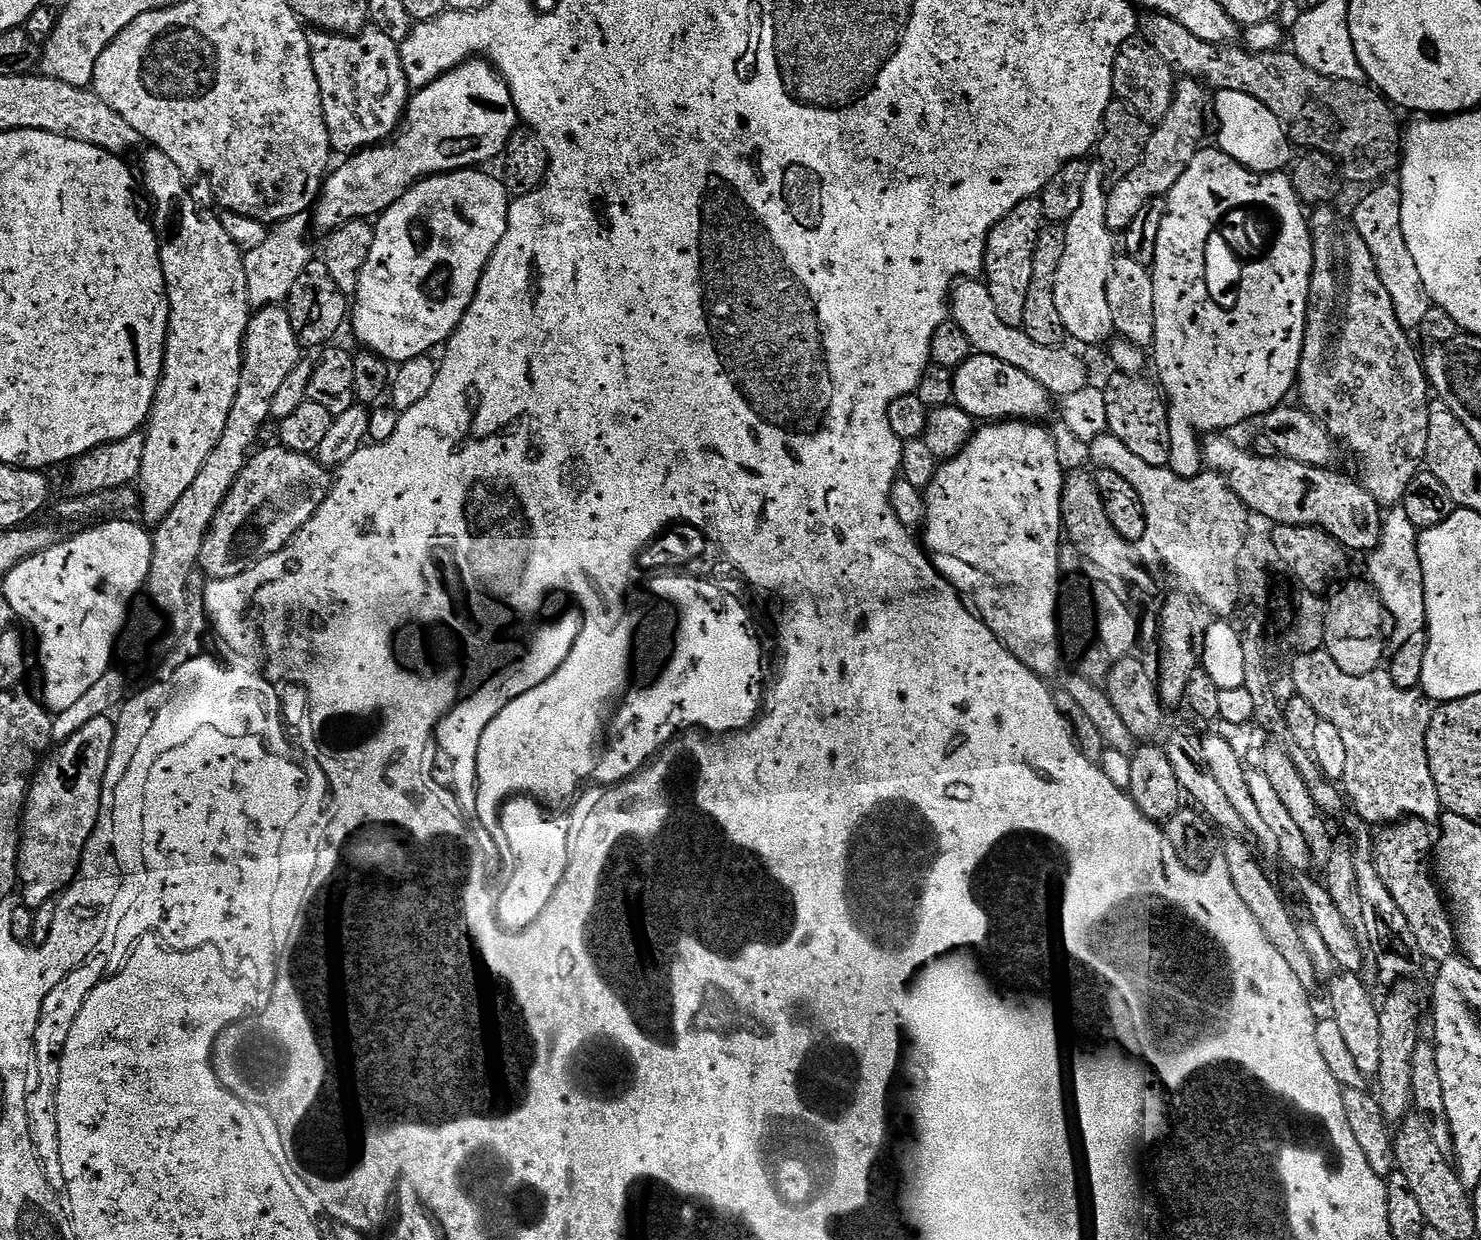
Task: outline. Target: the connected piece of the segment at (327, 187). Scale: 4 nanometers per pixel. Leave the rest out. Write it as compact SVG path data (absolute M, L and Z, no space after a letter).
M487 59L468 60L444 76L438 77L433 84L419 89L409 99L408 111L404 114L399 135L383 144L349 155L345 159L348 161L325 179L314 205L316 224L324 234L331 234L351 220L379 217L380 213L394 206L398 198L402 198L414 188L419 180L445 172L472 170L477 166L484 166L487 160L492 160L495 156L497 159L508 147L508 140L514 135L517 127L516 103L504 77Z

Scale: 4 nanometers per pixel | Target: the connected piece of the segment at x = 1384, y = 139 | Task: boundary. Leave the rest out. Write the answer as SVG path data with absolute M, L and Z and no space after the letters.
M1213 44L1212 45L1212 82L1211 87L1216 90L1238 90L1242 94L1250 94L1250 98L1258 98L1258 102L1262 102L1262 106L1266 106L1266 110L1270 110L1270 114L1274 114L1274 118L1278 118L1278 122L1282 122L1282 126L1286 130L1288 139L1292 141L1297 149L1307 150L1309 152L1321 152L1326 154L1332 160L1335 160L1345 181L1353 180L1356 184L1368 184L1364 186L1375 186L1389 179L1388 175L1395 173L1400 167L1402 159L1402 128L1400 132L1400 124L1396 121L1398 115L1397 109L1393 107L1387 96L1381 94L1375 87L1369 86L1367 83L1359 84L1358 82L1342 82L1338 78L1326 78L1326 74L1318 74L1318 70L1310 70L1310 66L1306 66L1296 57L1296 53L1291 50L1273 50L1271 52L1257 52L1240 48L1236 44Z

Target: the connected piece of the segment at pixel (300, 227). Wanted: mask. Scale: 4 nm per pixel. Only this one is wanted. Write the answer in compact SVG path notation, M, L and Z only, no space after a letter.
M300 218L279 221L269 231L266 242L262 246L254 246L254 250L244 252L246 266L246 290L248 302L253 309L280 306L287 301L294 290L294 282L306 270L306 266L314 259L312 248L304 237L304 223Z

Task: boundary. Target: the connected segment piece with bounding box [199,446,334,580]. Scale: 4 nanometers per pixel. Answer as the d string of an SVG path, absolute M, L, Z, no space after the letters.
M283 446L275 447L264 449L261 447L255 454L249 455L242 474L238 474L230 494L216 512L214 522L204 539L199 563L202 572L204 568L205 574L212 580L234 578L245 572L247 568L253 568L262 558L270 558L270 554L278 554L300 533L302 526L306 526L306 522L314 518L322 502L326 502L326 498L332 492L333 473L321 465L315 455L295 452Z

